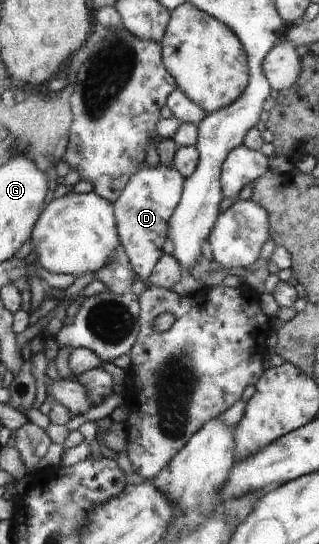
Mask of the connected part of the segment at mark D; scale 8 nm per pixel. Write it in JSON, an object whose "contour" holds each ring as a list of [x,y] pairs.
{"contour":[[[144,163],[144,168],[131,177],[122,196],[114,203],[122,247],[135,275],[144,283],[164,254],[162,244],[169,238],[169,220],[180,202],[184,179],[177,168],[160,163],[150,168]]]}

